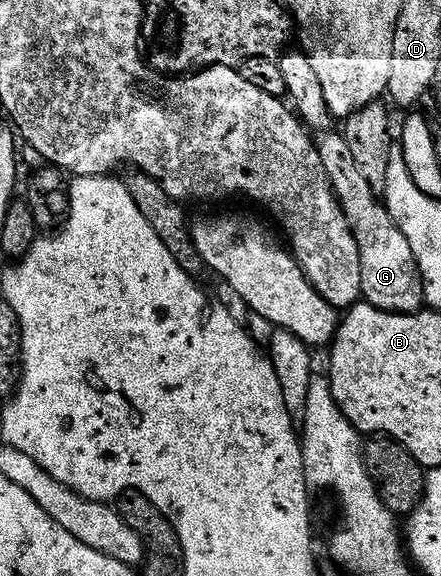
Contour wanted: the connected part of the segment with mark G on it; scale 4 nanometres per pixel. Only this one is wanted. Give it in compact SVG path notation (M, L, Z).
M336 130L319 131L314 138L320 162L330 180L330 187L337 196L350 231L356 240L360 253L361 292L363 301L370 305L394 313L417 313L423 307L423 282L407 237L386 210L385 203L368 180L361 175L352 160L347 141Z

